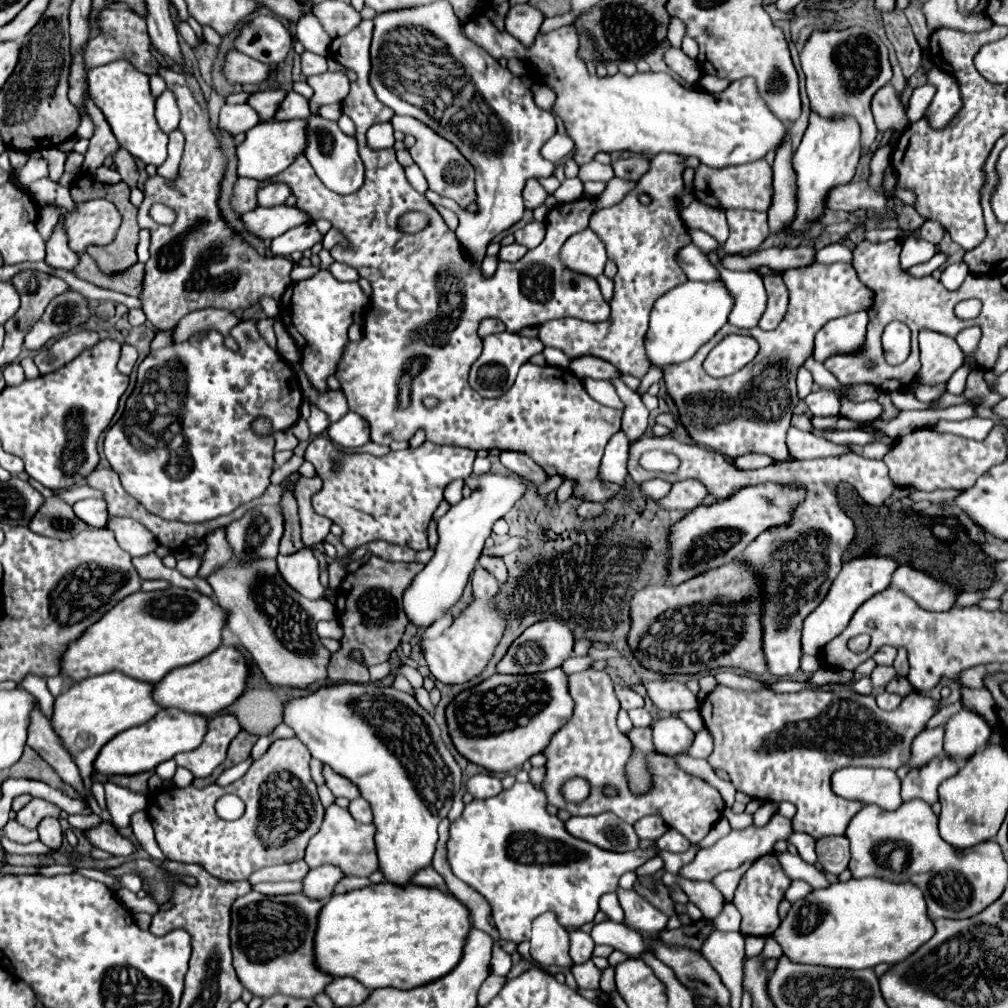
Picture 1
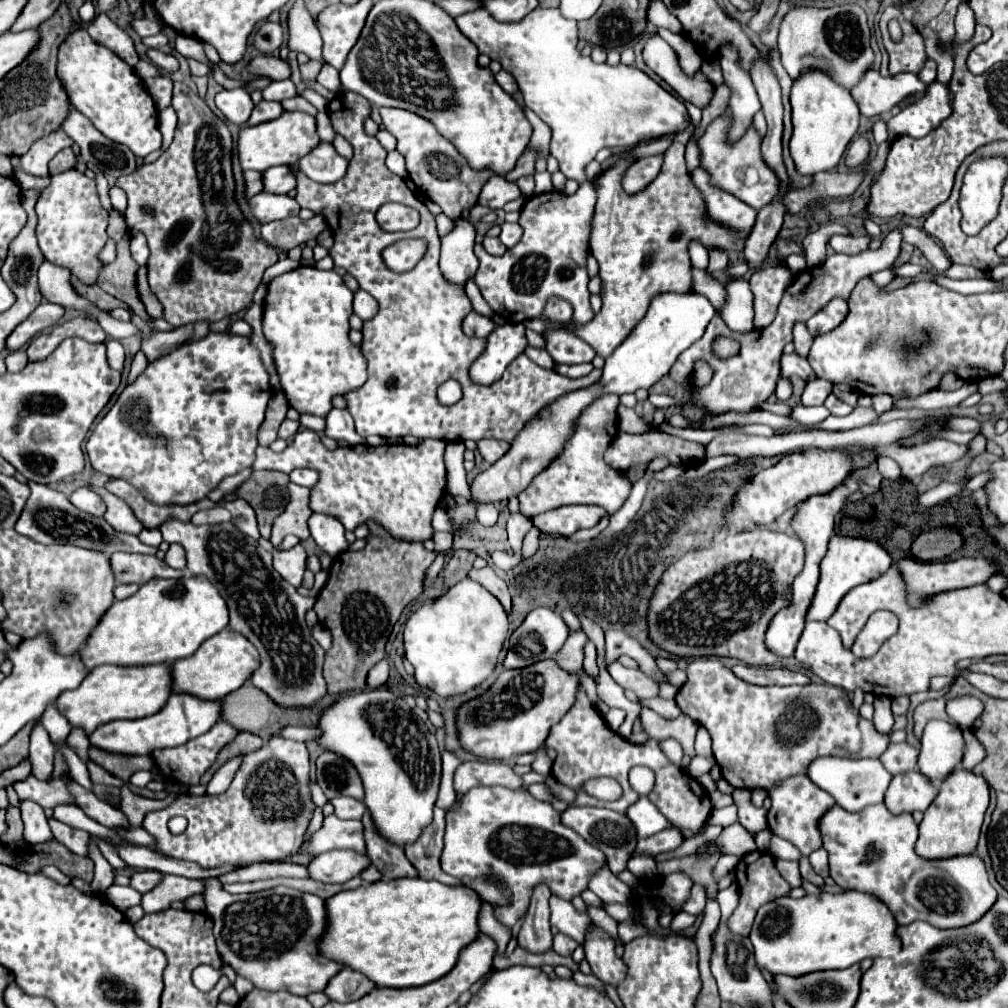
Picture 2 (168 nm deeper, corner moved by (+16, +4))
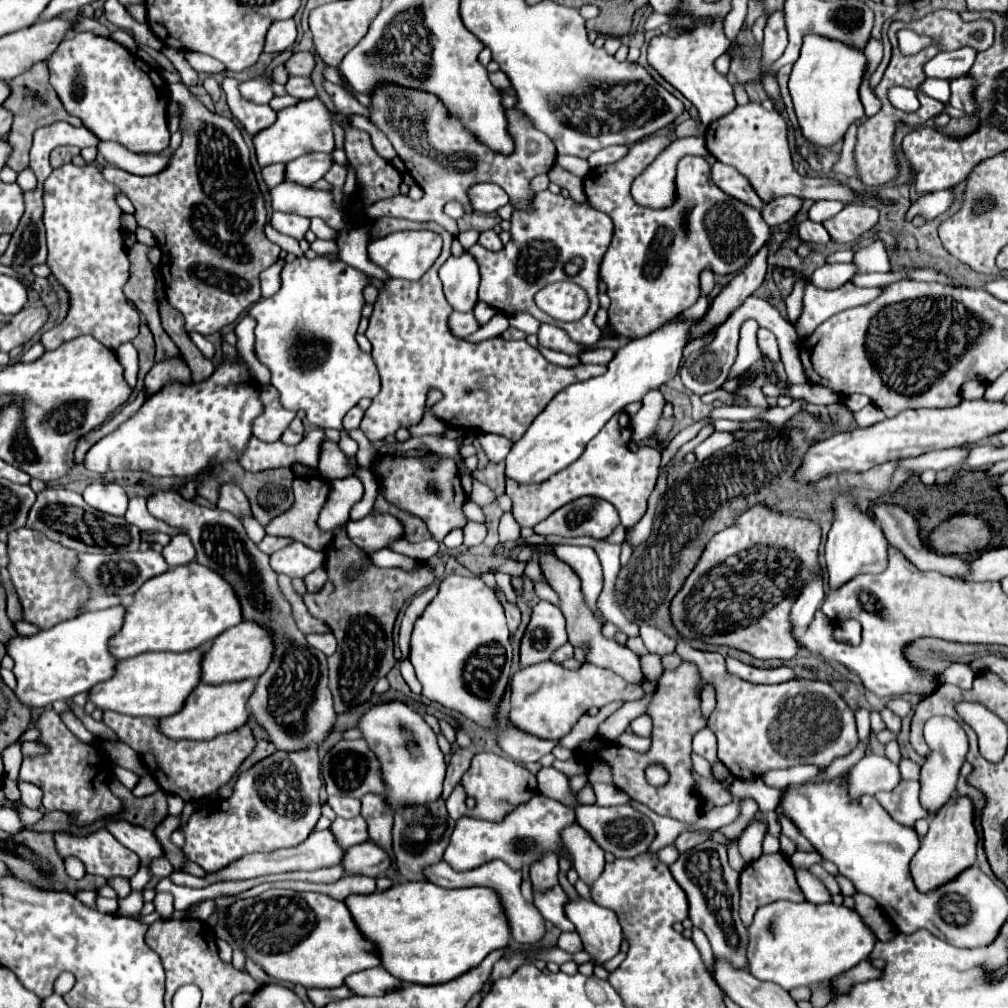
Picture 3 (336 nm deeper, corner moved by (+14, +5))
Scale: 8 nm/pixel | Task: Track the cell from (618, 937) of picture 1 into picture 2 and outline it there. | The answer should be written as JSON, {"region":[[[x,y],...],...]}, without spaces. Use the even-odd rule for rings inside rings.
{"region":[[[558,897],[550,899],[550,911],[552,911],[550,923],[558,927],[560,933],[572,937],[578,943],[586,941],[586,935],[592,927],[592,919],[588,917],[588,913],[578,913],[570,901]]]}

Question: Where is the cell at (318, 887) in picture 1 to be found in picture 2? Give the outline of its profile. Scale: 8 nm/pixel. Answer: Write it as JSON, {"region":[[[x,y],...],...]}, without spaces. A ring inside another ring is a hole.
{"region":[[[328,851],[316,855],[306,867],[308,875],[320,883],[344,883],[354,875],[360,875],[364,867],[370,865],[366,855],[354,851]]]}

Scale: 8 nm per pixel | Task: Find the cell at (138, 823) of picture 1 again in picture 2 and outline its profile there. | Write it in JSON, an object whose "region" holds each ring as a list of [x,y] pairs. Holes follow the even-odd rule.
{"region":[[[212,877],[202,879],[202,885],[206,913],[214,921],[214,937],[222,961],[240,977],[254,981],[256,989],[290,991],[306,997],[314,991],[322,991],[328,979],[340,971],[338,963],[324,959],[316,951],[316,939],[326,927],[324,901],[318,895],[290,887],[232,895]]]}

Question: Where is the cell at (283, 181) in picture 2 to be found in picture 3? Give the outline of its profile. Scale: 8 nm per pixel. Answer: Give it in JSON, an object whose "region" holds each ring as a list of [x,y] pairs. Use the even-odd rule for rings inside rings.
{"region":[[[322,152],[306,154],[286,164],[286,180],[294,180],[298,184],[312,186],[320,178],[324,178],[326,170],[330,170],[332,164],[334,164],[332,154],[322,154]]]}

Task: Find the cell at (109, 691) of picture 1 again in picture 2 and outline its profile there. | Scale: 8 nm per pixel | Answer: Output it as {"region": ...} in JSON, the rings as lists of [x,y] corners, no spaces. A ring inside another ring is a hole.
{"region":[[[98,665],[94,667],[80,687],[64,691],[56,699],[58,711],[68,719],[72,729],[82,729],[92,735],[96,727],[114,719],[142,719],[154,715],[162,709],[170,697],[170,667],[168,665],[146,665],[146,667],[118,667],[118,665]]]}

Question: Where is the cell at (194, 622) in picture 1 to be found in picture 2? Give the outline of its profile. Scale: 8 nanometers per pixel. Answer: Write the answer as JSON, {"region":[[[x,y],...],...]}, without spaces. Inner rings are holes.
{"region":[[[184,577],[184,579],[152,579],[144,583],[132,597],[114,601],[108,611],[100,617],[96,627],[92,627],[86,643],[76,651],[86,669],[96,665],[120,665],[120,667],[146,667],[154,663],[172,663],[176,659],[190,657],[202,641],[216,635],[228,625],[228,609],[220,593],[204,577]]]}

